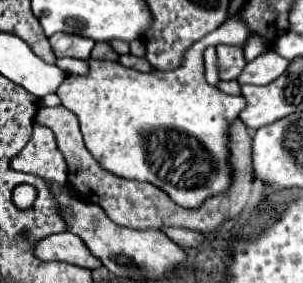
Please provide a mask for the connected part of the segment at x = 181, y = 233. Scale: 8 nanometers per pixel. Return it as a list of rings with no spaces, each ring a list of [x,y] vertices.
[[[168,227],[168,229],[164,229],[164,233],[166,233],[172,241],[176,241],[180,247],[200,247],[200,245],[206,241],[206,237],[204,237],[202,233],[190,231],[190,229]]]

